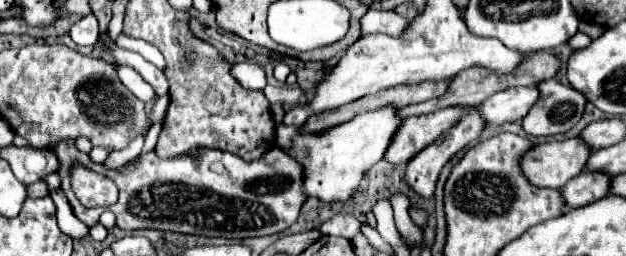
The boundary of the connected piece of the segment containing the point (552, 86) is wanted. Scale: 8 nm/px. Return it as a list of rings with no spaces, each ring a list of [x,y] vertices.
[[[557,80],[537,84],[541,96],[523,118],[523,130],[531,136],[557,136],[571,130],[583,114],[585,96]]]

